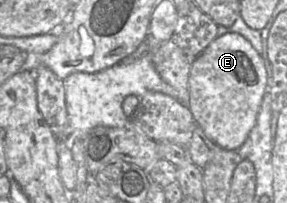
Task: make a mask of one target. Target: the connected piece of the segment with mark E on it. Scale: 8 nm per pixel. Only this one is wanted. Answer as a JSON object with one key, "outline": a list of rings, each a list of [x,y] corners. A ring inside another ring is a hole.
{"outline":[[[227,33],[214,39],[192,64],[188,108],[208,139],[224,150],[237,151],[256,124],[267,90],[262,56],[241,34]]]}

